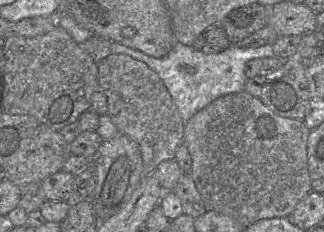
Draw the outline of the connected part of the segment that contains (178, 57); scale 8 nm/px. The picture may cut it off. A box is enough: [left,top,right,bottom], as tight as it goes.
[111,42,274,122]

